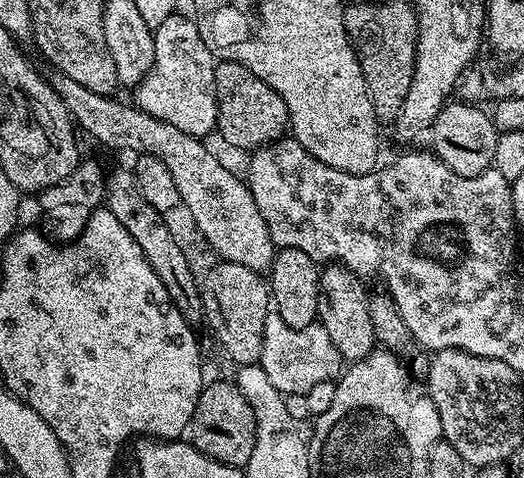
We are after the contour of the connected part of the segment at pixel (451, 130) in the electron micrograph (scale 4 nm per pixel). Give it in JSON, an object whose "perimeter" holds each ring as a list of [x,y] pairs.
{"perimeter":[[[463,100],[449,101],[448,105],[443,106],[438,112],[430,137],[432,137],[431,149],[436,157],[442,160],[442,164],[450,168],[450,172],[458,172],[458,176],[473,178],[493,169],[498,131],[487,109]]]}

